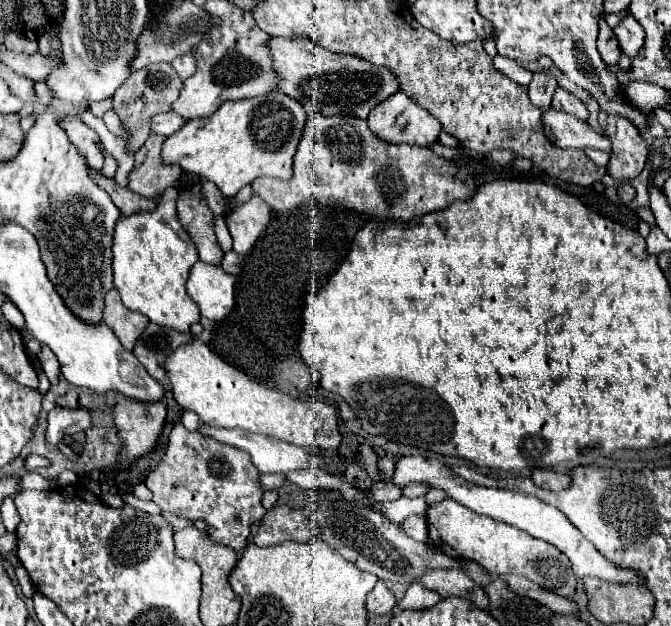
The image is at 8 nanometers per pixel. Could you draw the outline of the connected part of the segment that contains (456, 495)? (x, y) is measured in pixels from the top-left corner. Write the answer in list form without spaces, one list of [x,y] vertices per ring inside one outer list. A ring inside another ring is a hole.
[[[423,455],[403,456],[393,469],[393,485],[397,487],[405,487],[409,483],[421,483],[427,485],[429,489],[439,489],[443,491],[449,499],[455,499],[457,503],[473,509],[475,513],[487,515],[495,521],[503,521],[509,523],[513,527],[519,527],[527,533],[531,533],[533,537],[539,537],[551,545],[555,545],[561,553],[565,553],[571,561],[571,569],[577,577],[597,577],[603,581],[611,581],[611,583],[637,583],[637,585],[645,585],[645,579],[631,569],[621,569],[615,567],[611,561],[603,559],[603,555],[579,533],[579,529],[575,529],[575,525],[571,525],[563,513],[559,513],[555,507],[539,501],[537,497],[531,495],[521,495],[521,493],[511,493],[511,491],[499,491],[499,489],[489,489],[489,487],[479,487],[473,485],[469,481],[463,481],[459,475],[455,475],[449,467],[441,465],[439,459],[427,459]]]

